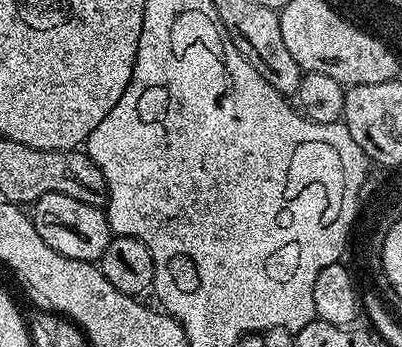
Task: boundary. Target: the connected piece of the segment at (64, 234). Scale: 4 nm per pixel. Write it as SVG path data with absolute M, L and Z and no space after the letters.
M50 192L37 202L31 203L30 217L38 236L54 248L62 256L70 260L82 260L93 264L99 263L114 235L108 226L108 216L103 209L82 204L82 200L73 200L70 196L62 196L58 192Z

